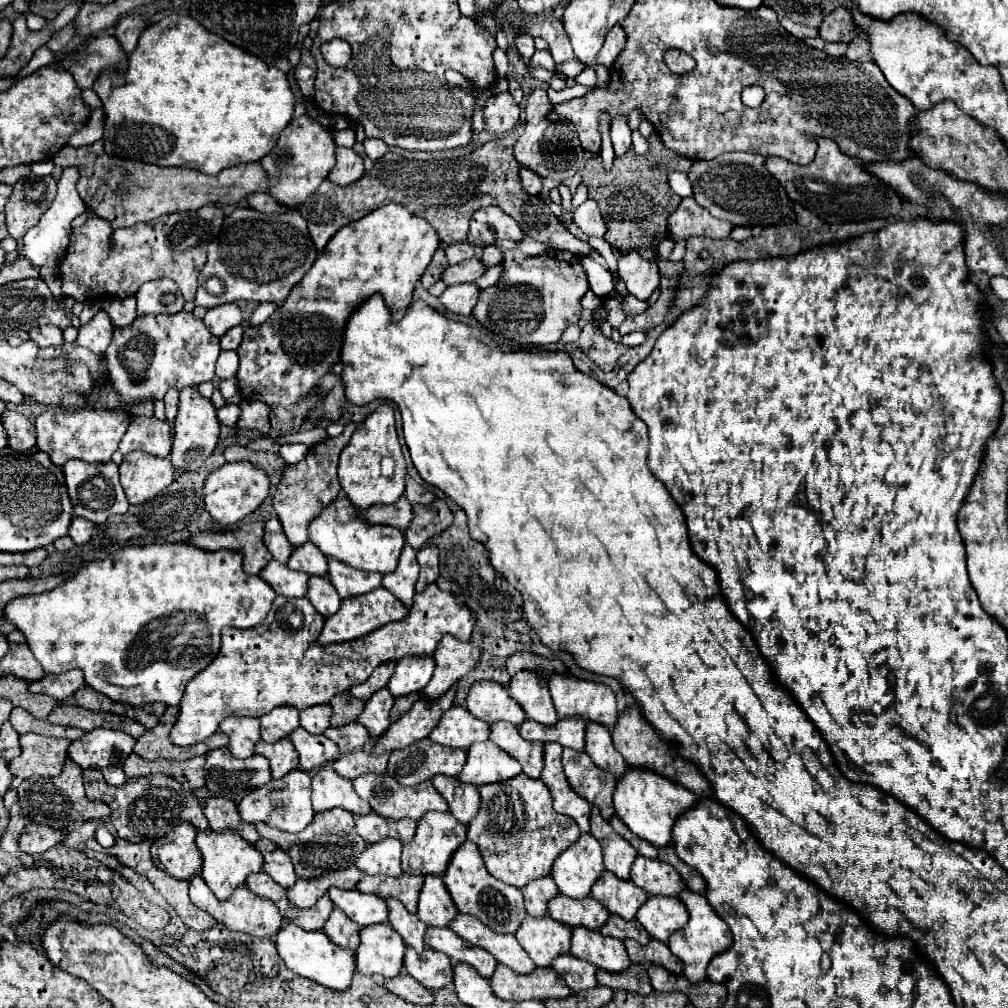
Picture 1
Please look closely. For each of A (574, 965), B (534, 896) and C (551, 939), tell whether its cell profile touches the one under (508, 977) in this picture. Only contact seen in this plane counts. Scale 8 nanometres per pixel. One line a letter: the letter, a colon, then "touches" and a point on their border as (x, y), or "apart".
A: touches (561, 977)
B: apart
C: touches (543, 966)

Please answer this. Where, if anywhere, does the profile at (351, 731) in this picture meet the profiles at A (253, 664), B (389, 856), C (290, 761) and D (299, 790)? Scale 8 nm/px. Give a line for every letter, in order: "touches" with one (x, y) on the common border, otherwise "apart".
A: apart
B: apart
C: apart
D: apart

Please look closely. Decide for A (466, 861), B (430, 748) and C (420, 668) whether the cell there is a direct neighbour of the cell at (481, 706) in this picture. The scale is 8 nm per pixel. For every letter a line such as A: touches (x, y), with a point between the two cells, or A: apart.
A: apart
B: apart
C: apart

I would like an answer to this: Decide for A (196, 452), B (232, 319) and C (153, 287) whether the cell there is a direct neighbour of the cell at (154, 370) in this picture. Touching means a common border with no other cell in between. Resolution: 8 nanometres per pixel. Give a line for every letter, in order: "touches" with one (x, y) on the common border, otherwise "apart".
A: touches (188, 386)
B: touches (209, 330)
C: touches (160, 313)

